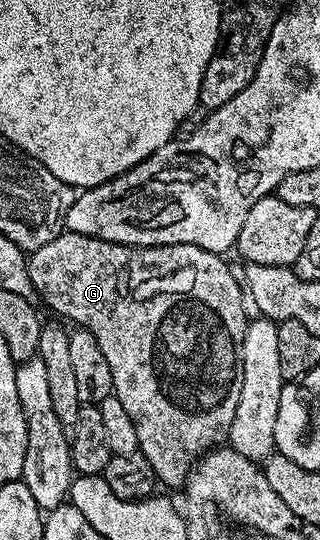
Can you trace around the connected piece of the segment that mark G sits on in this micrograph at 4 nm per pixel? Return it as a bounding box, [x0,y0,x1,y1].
[27,230,249,488]

